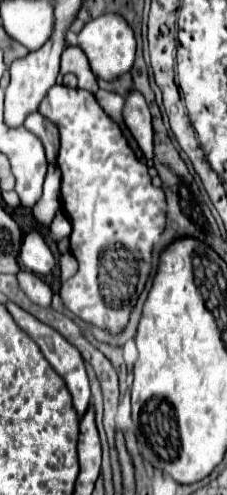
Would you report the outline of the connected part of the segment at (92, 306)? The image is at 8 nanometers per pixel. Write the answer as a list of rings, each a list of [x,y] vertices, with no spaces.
[[[55,85],[41,101],[39,113],[51,119],[61,133],[61,147],[57,157],[61,171],[61,205],[73,225],[69,245],[71,253],[79,261],[79,271],[61,285],[59,295],[65,307],[79,319],[117,335],[127,327],[129,315],[149,279],[153,245],[165,231],[167,223],[165,191],[161,187],[153,187],[147,165],[139,163],[119,125],[101,109],[93,93]]]

